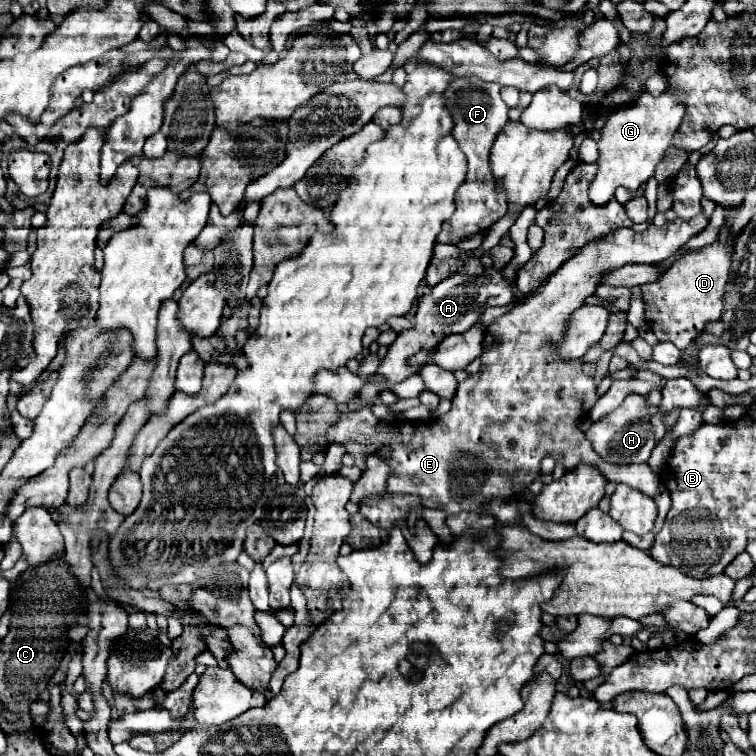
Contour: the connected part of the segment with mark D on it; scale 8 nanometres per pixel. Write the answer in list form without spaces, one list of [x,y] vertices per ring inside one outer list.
[[[715,241],[703,249],[685,253],[667,269],[667,273],[663,273],[659,281],[641,287],[647,325],[659,341],[671,341],[677,349],[683,351],[689,341],[705,329],[705,323],[721,319],[725,285],[729,281],[731,257],[735,251],[733,247],[735,241]]]

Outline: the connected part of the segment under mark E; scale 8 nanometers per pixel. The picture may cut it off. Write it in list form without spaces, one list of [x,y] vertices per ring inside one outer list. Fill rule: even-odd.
[[[701,213],[691,221],[667,221],[663,227],[651,225],[643,233],[635,233],[631,227],[615,229],[615,233],[595,239],[587,243],[575,257],[565,261],[551,277],[545,277],[523,301],[515,303],[515,307],[493,319],[487,327],[487,347],[481,355],[481,369],[475,375],[469,375],[465,381],[457,385],[453,407],[447,415],[439,417],[437,421],[421,423],[393,423],[387,431],[377,431],[379,419],[371,413],[369,407],[359,411],[343,413],[341,419],[329,427],[327,441],[329,443],[345,443],[347,453],[355,455],[355,465],[365,469],[365,457],[375,453],[381,445],[389,445],[393,449],[393,459],[387,459],[391,467],[391,475],[387,479],[387,493],[409,493],[419,495],[423,507],[431,509],[445,509],[449,515],[459,511],[475,511],[479,513],[481,507],[491,499],[513,499],[515,491],[529,487],[533,479],[539,475],[539,463],[545,455],[553,455],[555,461],[561,461],[567,469],[573,469],[579,461],[587,465],[597,465],[603,469],[608,482],[625,483],[631,489],[639,489],[641,493],[653,497],[659,491],[659,477],[653,469],[643,465],[607,465],[585,439],[583,431],[577,429],[577,423],[587,415],[587,411],[597,401],[597,383],[593,377],[583,373],[583,361],[563,361],[559,353],[555,353],[553,343],[565,337],[565,325],[575,309],[579,309],[589,295],[595,293],[597,285],[611,269],[619,269],[627,263],[661,263],[667,257],[675,255],[675,251],[685,245],[695,233],[699,233],[709,219]]]

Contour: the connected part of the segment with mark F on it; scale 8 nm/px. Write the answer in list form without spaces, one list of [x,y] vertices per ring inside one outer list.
[[[455,77],[451,85],[447,85],[447,89],[443,91],[443,97],[447,97],[447,109],[451,109],[451,117],[455,121],[451,133],[467,157],[469,171],[465,183],[455,193],[457,209],[453,217],[443,225],[437,237],[437,241],[441,243],[459,243],[467,239],[465,235],[475,235],[489,229],[507,213],[507,197],[499,193],[499,187],[495,185],[495,177],[491,177],[491,167],[489,167],[489,149],[499,131],[509,121],[507,115],[509,107],[501,99],[499,91],[501,85],[481,83],[481,87],[475,87],[471,79],[461,79],[461,77]]]

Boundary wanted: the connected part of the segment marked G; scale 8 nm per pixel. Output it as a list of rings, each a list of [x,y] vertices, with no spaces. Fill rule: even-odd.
[[[645,91],[629,109],[611,113],[601,129],[601,141],[597,143],[599,169],[589,187],[589,199],[595,205],[605,205],[619,185],[637,191],[643,183],[647,183],[653,177],[655,167],[665,161],[665,151],[671,147],[673,133],[679,129],[683,115],[685,105],[679,101],[677,93],[669,91],[661,93],[659,97]]]

